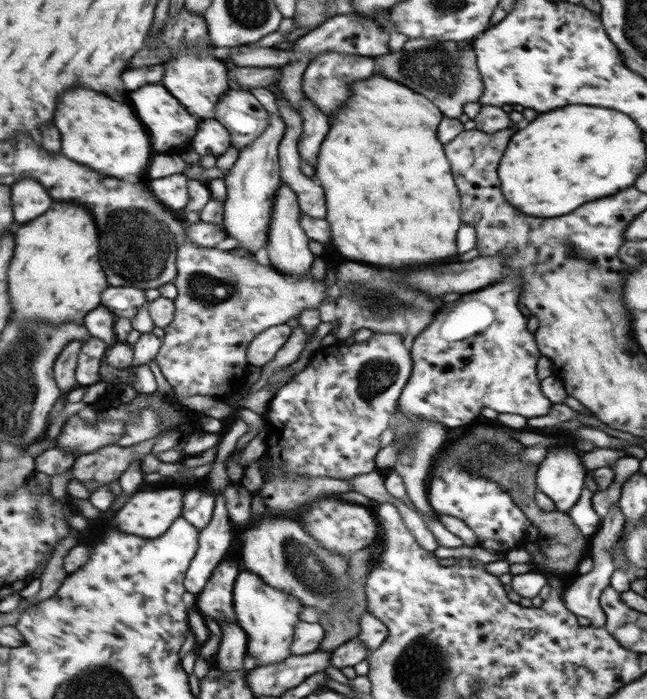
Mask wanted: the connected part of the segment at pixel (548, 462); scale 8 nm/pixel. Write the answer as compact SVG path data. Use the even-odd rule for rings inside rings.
M562 435L560 442L551 446L553 451L548 451L536 469L538 490L550 497L556 510L565 513L579 503L586 476L580 453L570 450L573 443L568 436Z

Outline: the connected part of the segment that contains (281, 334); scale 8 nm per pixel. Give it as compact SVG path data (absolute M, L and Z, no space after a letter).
M290 323L279 324L268 328L260 336L257 336L248 350L250 364L258 367L268 365L286 346L292 336L293 329Z

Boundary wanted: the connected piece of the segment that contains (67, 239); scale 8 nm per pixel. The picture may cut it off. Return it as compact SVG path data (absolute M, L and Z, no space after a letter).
M56 202L54 208L38 220L26 224L18 232L16 262L12 262L12 302L16 302L16 314L12 320L20 322L44 322L48 326L62 326L66 322L82 323L85 318L103 305L104 293L111 282L108 272L100 264L100 230L90 210L74 204Z

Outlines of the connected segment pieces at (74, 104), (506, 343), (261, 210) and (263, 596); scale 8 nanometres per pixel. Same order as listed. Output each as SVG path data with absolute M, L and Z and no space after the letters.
M70 90L60 104L56 124L64 134L64 154L84 166L100 170L100 174L112 174L114 178L140 176L152 164L152 138L140 116L128 104L112 100L106 94Z
M504 277L494 285L442 302L438 314L412 344L414 368L399 398L399 406L406 418L412 422L415 417L434 420L449 429L464 426L468 422L471 424L484 406L499 414L519 414L527 419L550 414L552 401L540 390L540 378L536 375L541 350L536 348L536 340L532 332L528 332L528 326L522 324L526 322L522 312L512 308L512 304L518 304L520 292L520 277Z
M271 114L272 125L264 136L248 148L244 148L242 158L230 172L228 186L230 198L226 202L226 220L224 227L230 237L239 241L239 251L259 260L260 263L272 265L270 255L272 220L275 217L276 198L283 185L283 167L281 166L281 146L287 136L288 127L284 118Z
M246 568L236 583L235 602L239 624L250 636L249 652L259 660L259 666L272 666L287 661L293 655L292 644L297 625L302 621L300 613L304 610L303 603L286 590L270 586L260 574Z

